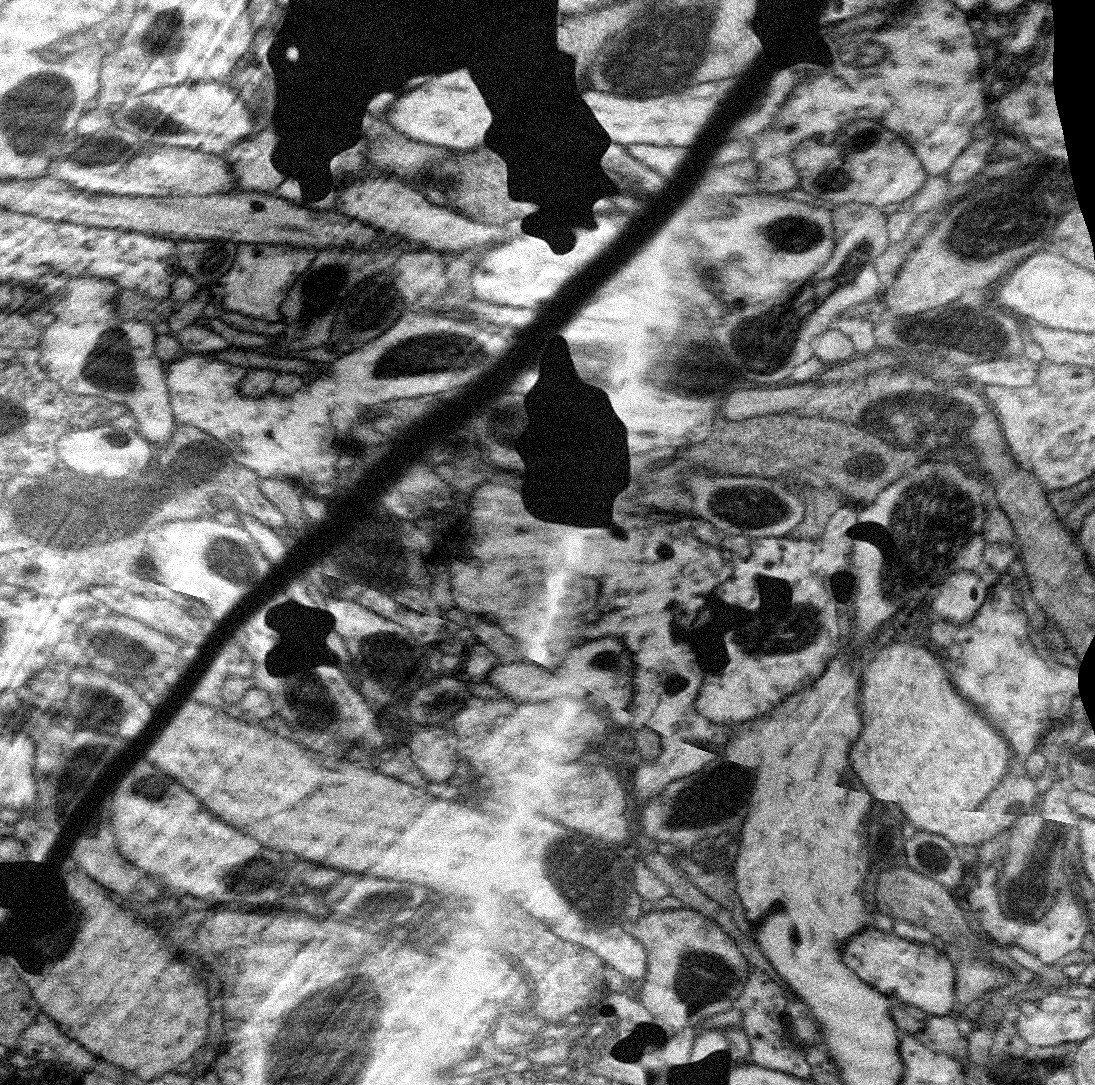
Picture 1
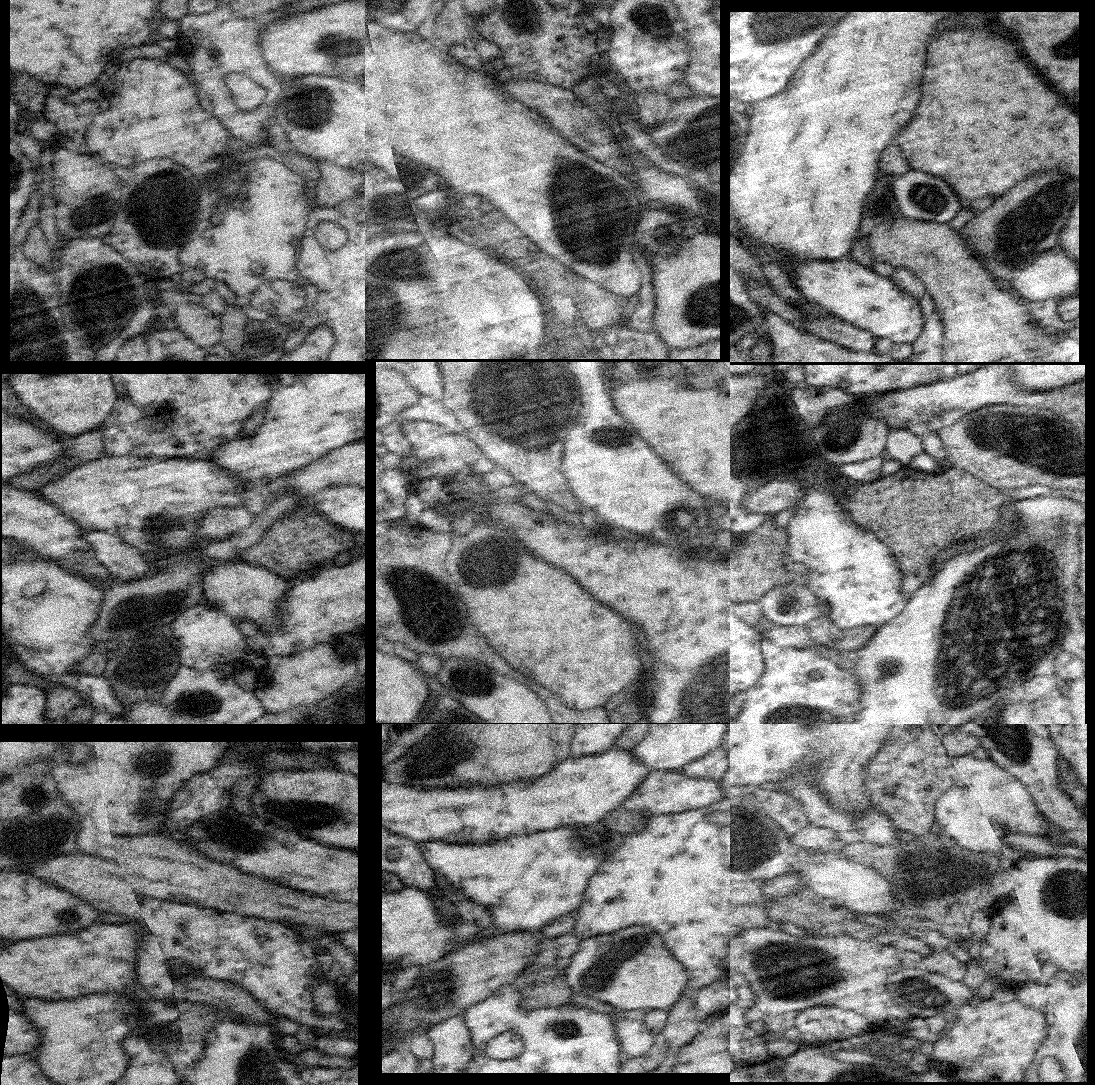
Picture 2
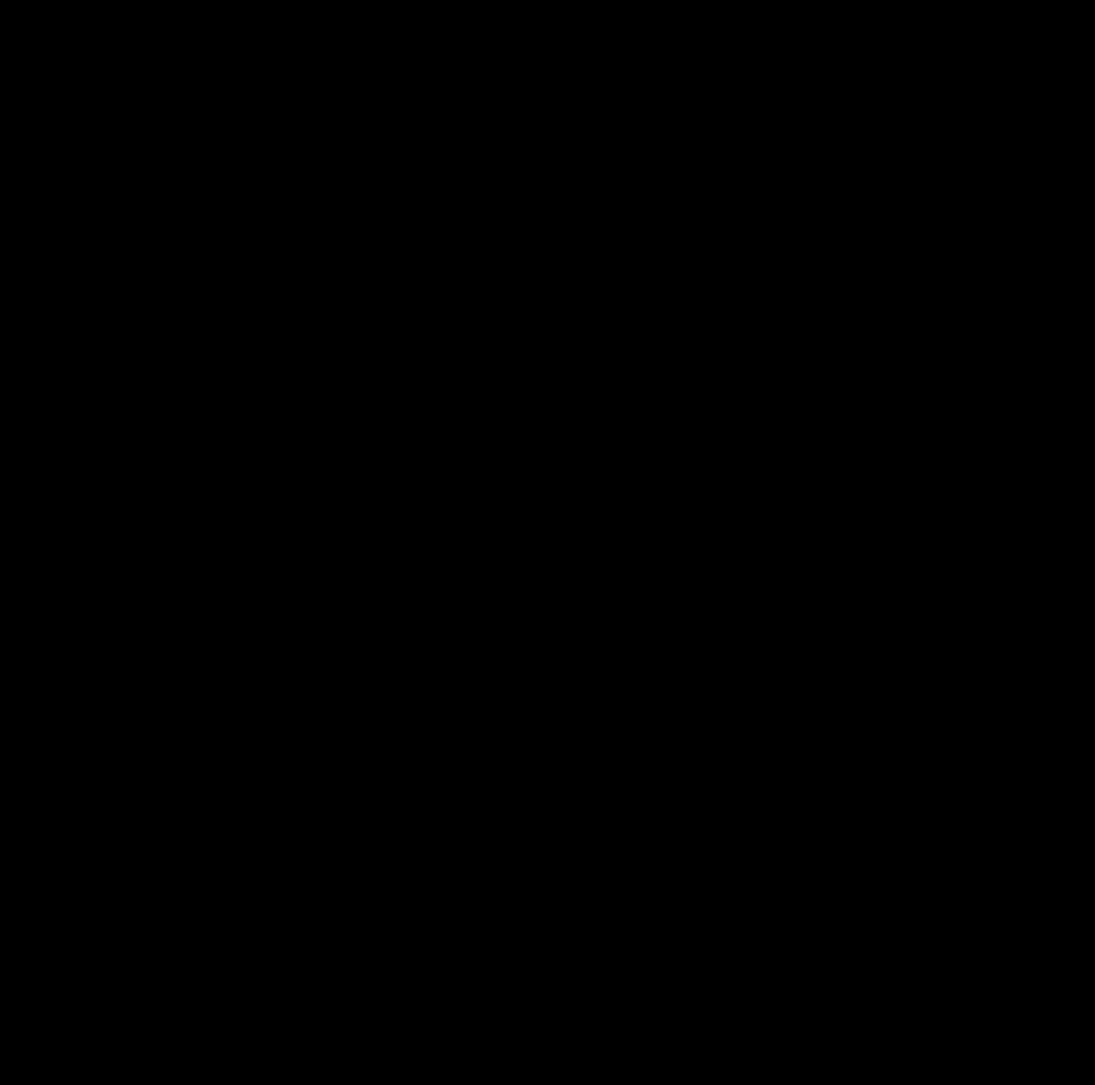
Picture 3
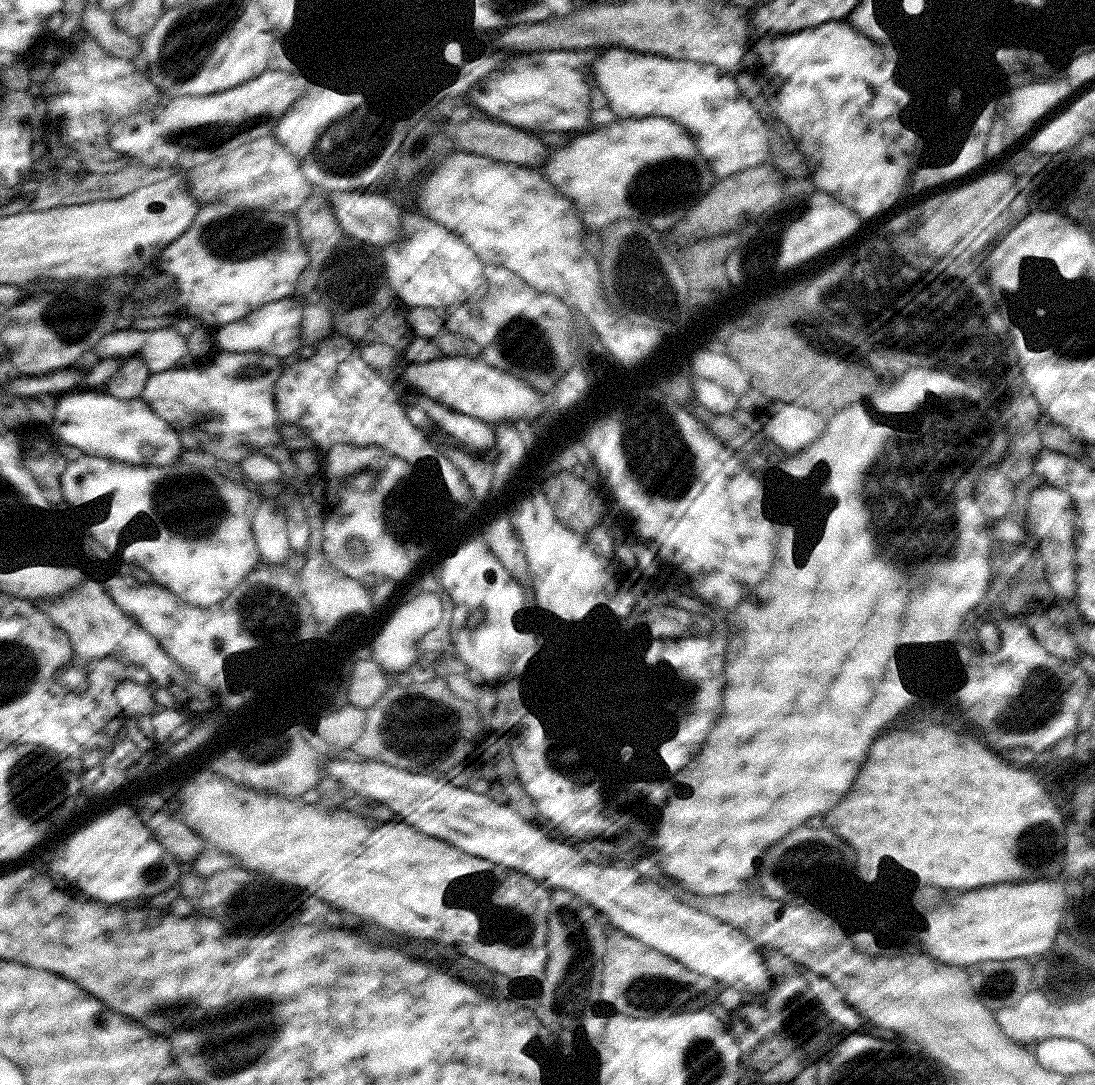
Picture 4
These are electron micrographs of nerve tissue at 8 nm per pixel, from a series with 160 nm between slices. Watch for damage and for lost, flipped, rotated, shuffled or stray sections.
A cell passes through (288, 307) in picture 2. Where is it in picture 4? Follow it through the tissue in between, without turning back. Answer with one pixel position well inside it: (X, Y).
(575, 592)

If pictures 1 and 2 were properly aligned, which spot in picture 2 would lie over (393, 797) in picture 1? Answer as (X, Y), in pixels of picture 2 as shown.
(431, 63)

